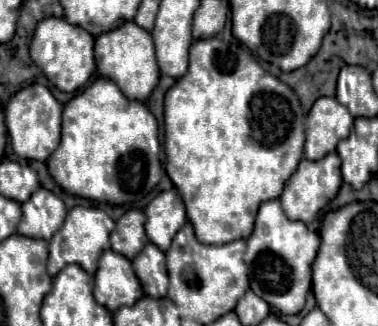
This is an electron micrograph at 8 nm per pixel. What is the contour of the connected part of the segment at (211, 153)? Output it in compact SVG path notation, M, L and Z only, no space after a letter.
M216 37L200 39L190 47L190 69L188 69L188 73L184 77L180 77L176 81L176 85L166 93L164 125L166 125L166 135L164 135L166 173L172 179L174 187L180 191L180 197L184 199L188 221L192 223L194 233L200 239L200 243L222 245L222 243L230 243L232 239L248 239L248 235L252 235L252 227L254 227L256 211L258 211L260 203L270 201L270 199L278 199L282 195L284 183L290 179L292 171L296 171L296 167L302 159L302 153L304 153L304 113L302 113L302 107L300 107L300 101L298 101L296 93L286 83L282 83L280 79L276 79L274 75L264 71L244 45L226 43L222 39L216 39Z

